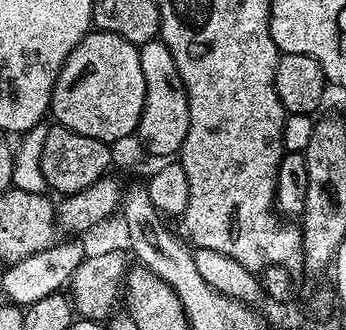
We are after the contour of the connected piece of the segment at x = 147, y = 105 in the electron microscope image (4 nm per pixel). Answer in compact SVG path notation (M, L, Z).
M161 38L153 39L151 43L141 44L138 52L140 53L140 69L144 69L146 97L136 134L145 144L145 150L150 155L177 156L184 145L184 137L188 137L188 125L190 124L188 121L188 93L180 77L180 69L176 69L176 61L168 45L164 45Z

